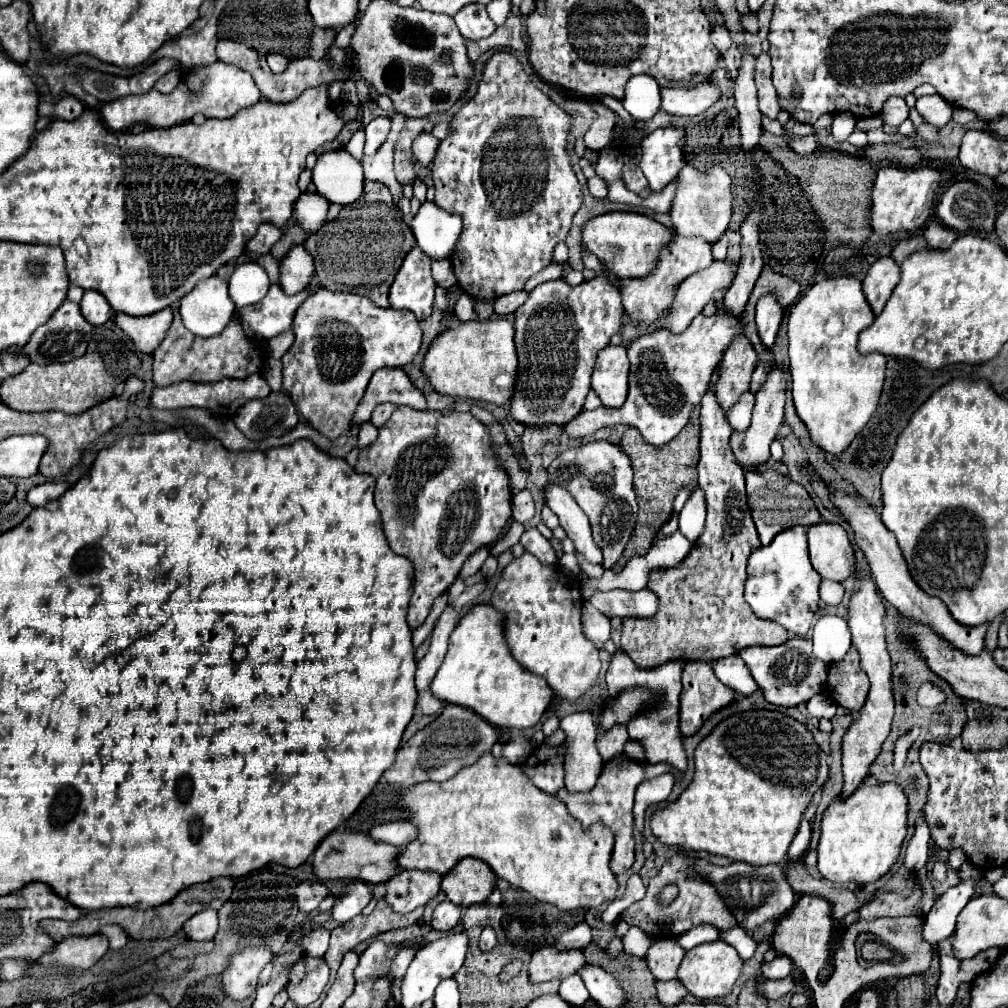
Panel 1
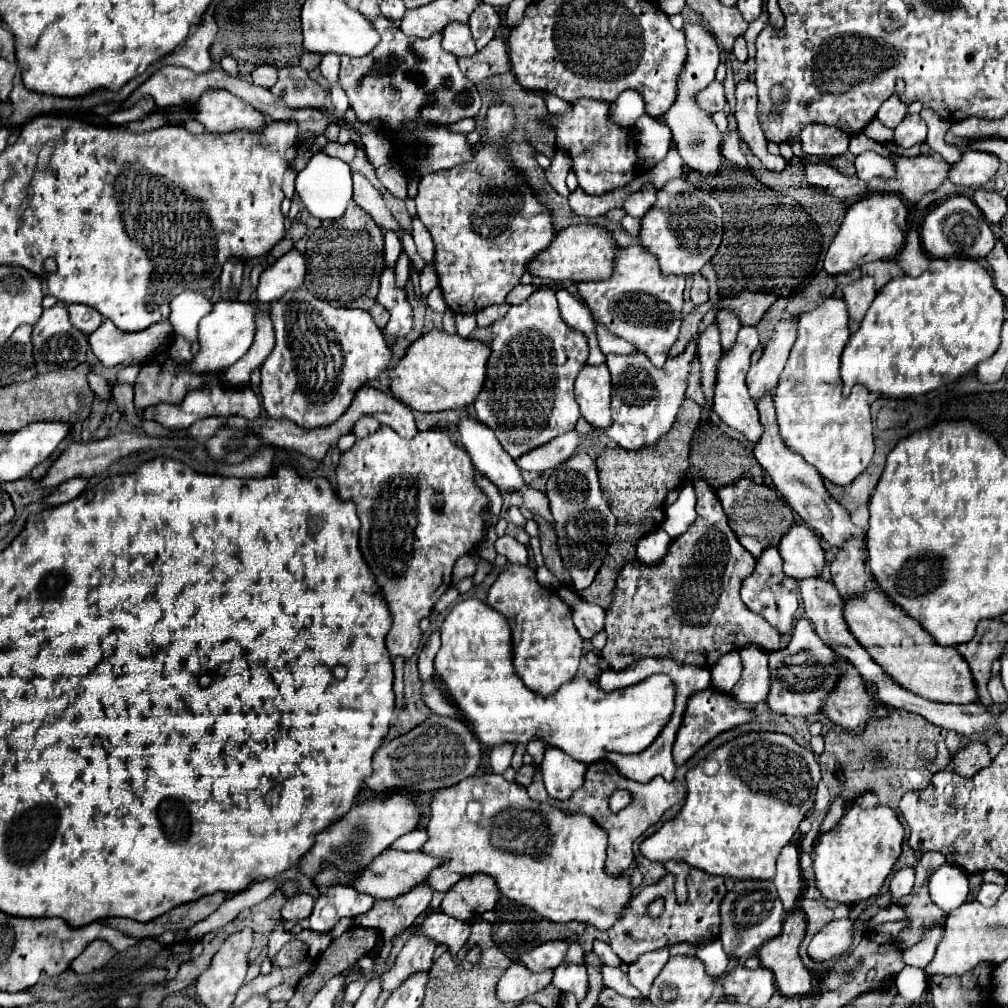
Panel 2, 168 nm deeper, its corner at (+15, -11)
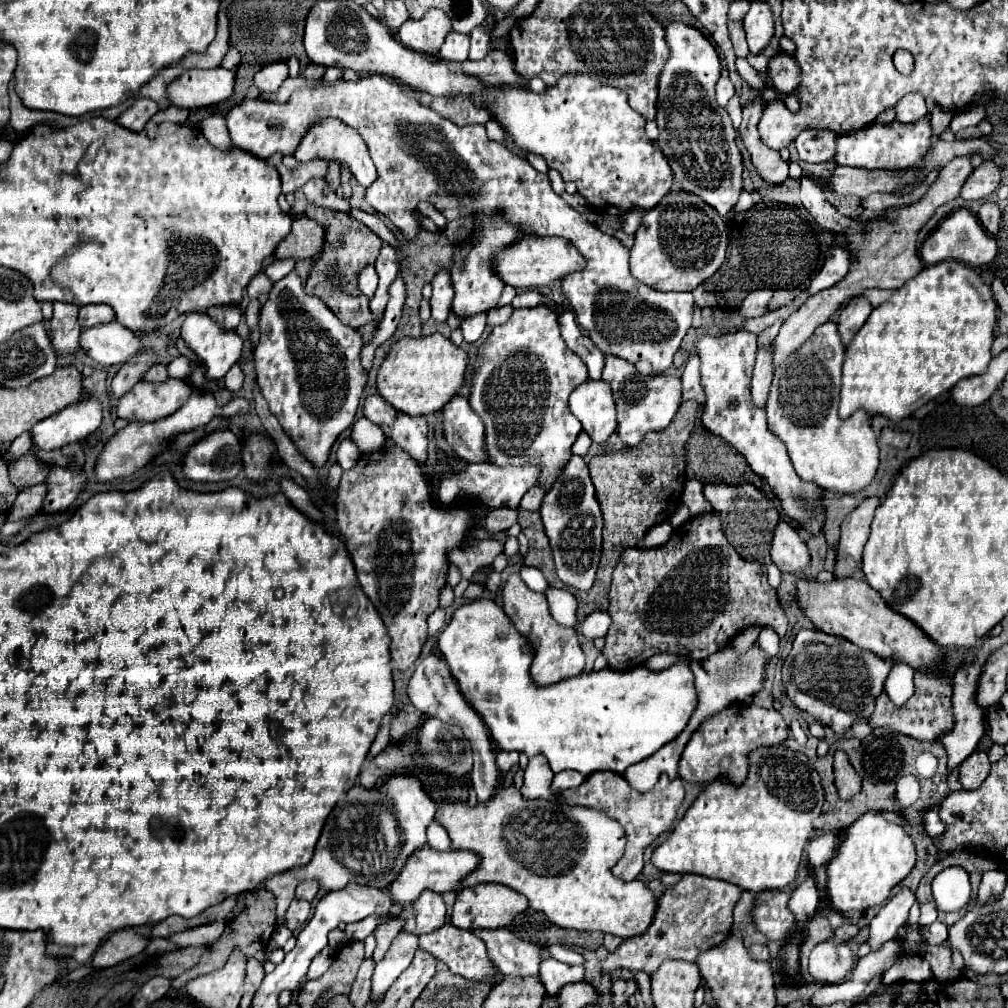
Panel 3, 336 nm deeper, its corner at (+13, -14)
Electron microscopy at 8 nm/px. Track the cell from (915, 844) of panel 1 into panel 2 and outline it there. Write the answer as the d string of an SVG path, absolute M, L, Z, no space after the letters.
M901 869L893 875L891 879L891 903L893 905L899 905L899 901L911 893L913 889L913 881L915 881L915 871L913 869Z

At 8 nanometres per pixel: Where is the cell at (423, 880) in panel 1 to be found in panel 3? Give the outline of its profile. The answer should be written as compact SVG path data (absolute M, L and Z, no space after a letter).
M425 890L415 902L405 904L403 910L391 918L399 918L405 922L401 932L411 934L433 932L445 922L445 904L439 894L435 894L433 890Z

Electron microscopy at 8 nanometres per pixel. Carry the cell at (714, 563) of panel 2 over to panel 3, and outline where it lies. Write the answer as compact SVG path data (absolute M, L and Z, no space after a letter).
M717 510L687 520L663 546L623 550L609 590L609 616L613 624L607 632L603 656L613 670L637 668L661 652L705 660L731 644L749 626L771 626L779 638L787 632L787 616L779 606L777 592L767 584L767 566L739 558L721 530L721 514Z

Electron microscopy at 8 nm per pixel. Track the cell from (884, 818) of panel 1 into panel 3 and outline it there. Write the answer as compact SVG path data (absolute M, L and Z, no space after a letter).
M881 812L863 814L859 820L853 822L853 826L849 826L845 830L831 862L827 862L827 892L829 892L831 904L839 912L853 912L853 910L865 912L871 906L883 904L887 900L889 892L893 890L893 886L897 886L911 872L911 868L915 866L915 860L917 860L917 856L915 856L913 840L905 832L903 826L885 820Z

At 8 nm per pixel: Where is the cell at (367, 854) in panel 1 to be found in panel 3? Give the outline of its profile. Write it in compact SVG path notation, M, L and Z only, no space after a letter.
M423 846L423 850L417 850L415 854L411 854L411 858L407 858L407 866L403 866L403 870L399 872L399 878L395 878L395 882L391 882L391 886L387 888L387 892L391 894L393 902L401 902L401 904L409 904L415 902L419 898L419 894L423 890L433 890L437 894L447 892L447 890L459 890L459 882L471 872L475 870L475 866L479 864L477 854L471 854L467 850L449 850L449 852L439 852L439 850L431 850L427 846Z

